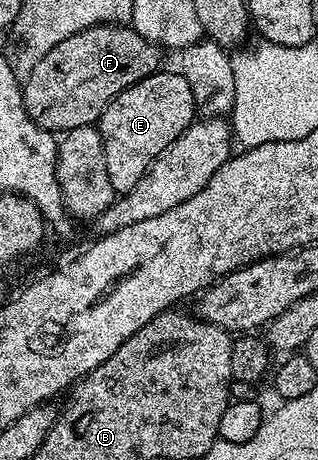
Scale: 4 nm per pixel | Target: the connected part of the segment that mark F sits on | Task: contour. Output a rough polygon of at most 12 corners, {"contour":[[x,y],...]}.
{"contour":[[125,24],[63,38],[23,81],[25,109],[64,134],[96,125],[162,67]]}

